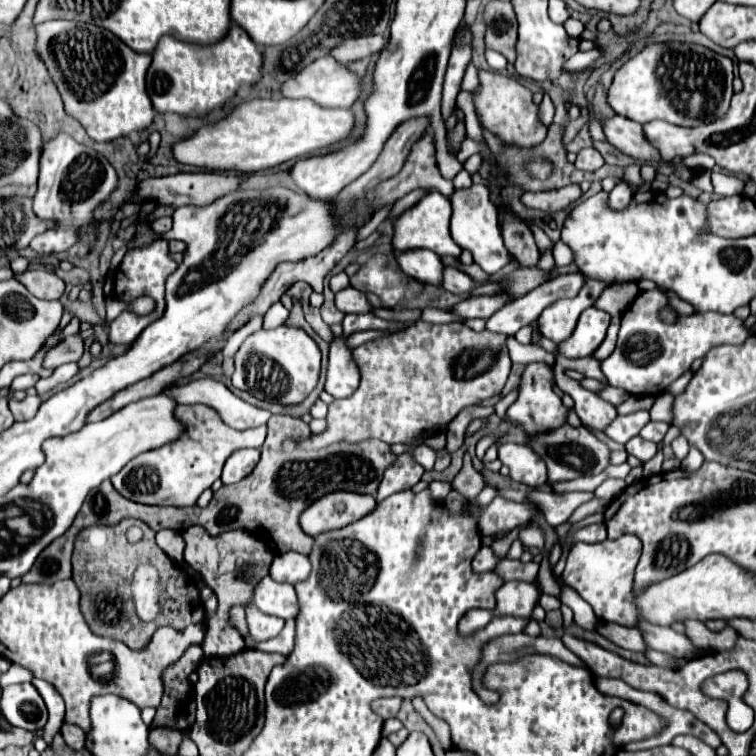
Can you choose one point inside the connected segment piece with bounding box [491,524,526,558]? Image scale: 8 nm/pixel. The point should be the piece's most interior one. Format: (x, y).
(501, 547)

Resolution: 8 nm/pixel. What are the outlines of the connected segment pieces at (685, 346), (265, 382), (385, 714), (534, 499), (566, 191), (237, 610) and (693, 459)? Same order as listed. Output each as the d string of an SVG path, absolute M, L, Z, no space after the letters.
M641 291L633 305L625 311L621 319L619 339L615 351L601 361L601 371L607 377L607 383L619 389L625 389L631 395L661 395L675 379L689 371L695 359L705 357L711 347L729 343L741 345L751 337L751 329L745 327L745 321L735 315L719 313L693 313L677 315L673 323L661 319L661 311L671 309L669 297L655 291Z
M279 325L275 329L261 327L235 353L233 387L249 391L257 399L281 405L301 403L317 385L319 365L321 365L319 345L303 329L289 325Z
M391 697L391 699L377 699L377 701L371 703L371 707L373 707L373 711L379 713L383 719L391 719L391 717L395 717L395 715L399 713L401 703L403 703L403 699Z
M531 489L527 493L527 499L541 509L541 513L545 515L545 521L551 527L565 523L581 503L591 501L593 497L595 493L587 493L587 491L551 493L551 491L541 491L541 489Z
M567 185L563 189L553 189L553 191L541 191L541 193L523 193L521 195L521 203L525 207L531 209L539 209L539 211L547 211L547 213L555 213L561 211L565 207L569 207L573 201L577 201L581 197L581 189L579 185Z
M233 606L230 612L231 615L231 624L236 627L236 629L245 636L248 632L247 622L245 618L244 607Z
M691 447L691 449L689 449L689 455L681 461L681 469L685 469L685 471L695 471L695 469L701 467L701 463L703 463L701 451L697 451L695 447Z

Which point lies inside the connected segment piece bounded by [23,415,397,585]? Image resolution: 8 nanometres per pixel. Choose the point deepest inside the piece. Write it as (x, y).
(268, 503)

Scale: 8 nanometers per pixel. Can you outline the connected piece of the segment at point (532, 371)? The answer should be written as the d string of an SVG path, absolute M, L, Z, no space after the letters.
M527 363L521 375L521 391L517 401L507 409L507 419L521 421L525 429L537 433L537 429L549 429L565 423L567 407L561 403L561 397L555 393L555 375L553 367L547 363Z

